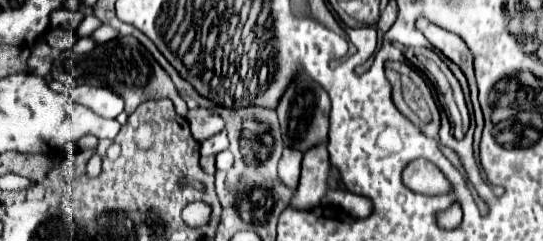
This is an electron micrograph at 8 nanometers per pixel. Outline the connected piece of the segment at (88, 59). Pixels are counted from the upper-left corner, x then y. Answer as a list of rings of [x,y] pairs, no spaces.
[[[131,35],[115,37],[107,43],[101,43],[85,55],[75,55],[71,49],[61,51],[61,55],[53,61],[51,75],[53,75],[53,79],[63,81],[67,87],[75,87],[75,85],[105,87],[105,89],[117,93],[119,97],[123,97],[127,113],[133,113],[147,99],[161,99],[161,97],[171,99],[181,117],[187,117],[187,111],[189,111],[185,101],[175,91],[175,85],[171,83],[171,77],[153,59],[153,55]]]

